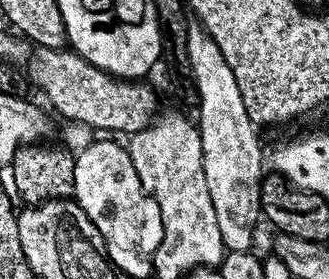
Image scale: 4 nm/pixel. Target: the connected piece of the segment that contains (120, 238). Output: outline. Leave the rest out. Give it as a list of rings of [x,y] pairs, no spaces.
[[[102,137],[99,143],[90,143],[81,152],[77,152],[74,160],[74,194],[73,198],[88,213],[92,225],[100,229],[107,248],[114,251],[130,251],[138,243],[138,234],[142,231],[142,199],[144,192],[140,185],[140,177],[136,177],[136,165],[132,165],[132,157],[125,146],[113,143],[113,138]]]

